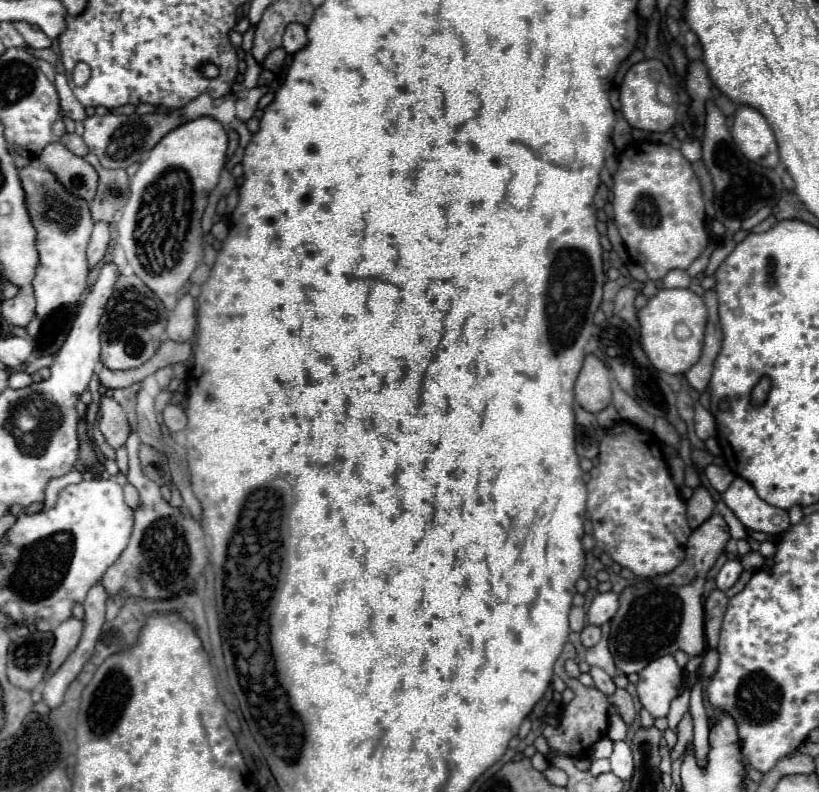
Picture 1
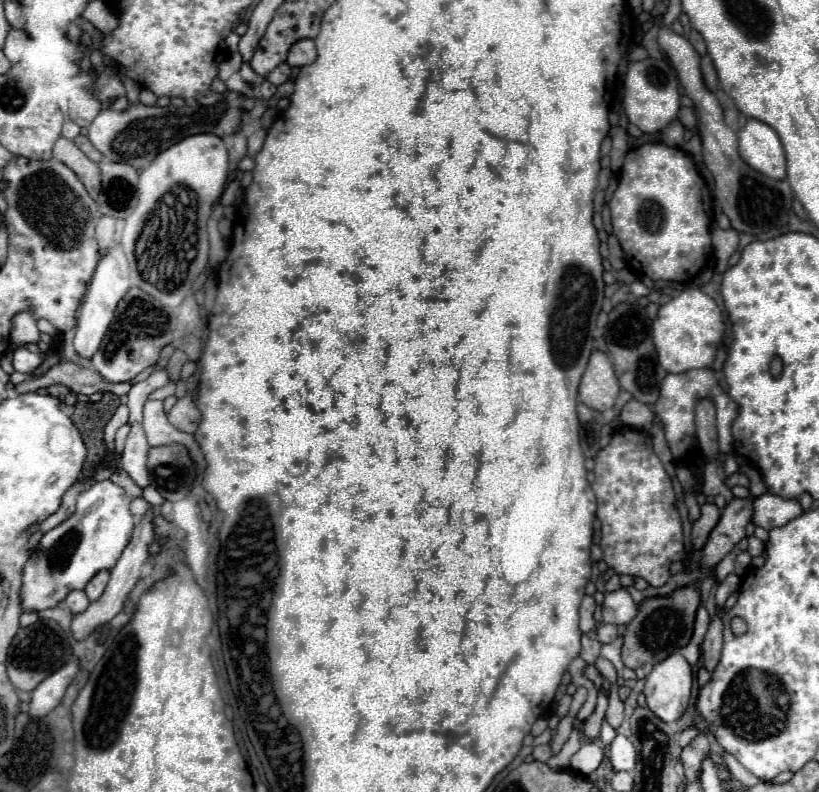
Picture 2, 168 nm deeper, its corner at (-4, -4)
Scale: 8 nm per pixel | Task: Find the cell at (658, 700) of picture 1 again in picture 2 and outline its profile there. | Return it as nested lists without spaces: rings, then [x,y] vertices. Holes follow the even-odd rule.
[[[671,654],[663,662],[655,664],[645,680],[643,694],[647,698],[647,708],[661,720],[675,722],[687,710],[691,686],[691,664],[683,656]]]

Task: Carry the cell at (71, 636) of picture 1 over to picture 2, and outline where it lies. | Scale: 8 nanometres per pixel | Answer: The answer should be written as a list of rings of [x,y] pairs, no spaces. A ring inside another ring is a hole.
[[[149,508],[149,510],[141,516],[141,520],[135,524],[129,544],[125,546],[125,550],[123,550],[121,558],[117,560],[117,564],[111,568],[111,578],[109,578],[109,584],[107,584],[105,592],[101,594],[101,598],[95,600],[95,602],[91,602],[85,612],[81,612],[81,614],[77,614],[77,616],[73,618],[71,630],[73,630],[73,636],[75,636],[77,640],[87,638],[97,626],[109,622],[109,620],[123,608],[123,602],[125,602],[127,594],[131,592],[131,588],[137,584],[137,580],[139,580],[139,576],[141,576],[141,566],[143,566],[143,564],[147,562],[147,558],[149,558],[149,544],[153,542],[153,526],[155,526],[153,520],[155,520],[155,514],[153,514],[153,508]]]

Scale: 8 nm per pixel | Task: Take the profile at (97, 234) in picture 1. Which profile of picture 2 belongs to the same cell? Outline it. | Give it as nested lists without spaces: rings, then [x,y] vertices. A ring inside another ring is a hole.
[[[103,216],[97,224],[97,240],[99,240],[99,248],[101,252],[105,248],[109,248],[109,244],[113,244],[113,218],[111,216]]]

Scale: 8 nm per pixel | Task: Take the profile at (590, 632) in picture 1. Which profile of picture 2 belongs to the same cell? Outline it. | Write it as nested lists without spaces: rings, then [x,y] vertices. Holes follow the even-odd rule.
[[[601,624],[599,630],[597,630],[597,640],[607,644],[607,642],[613,642],[617,638],[617,626],[613,624]]]

